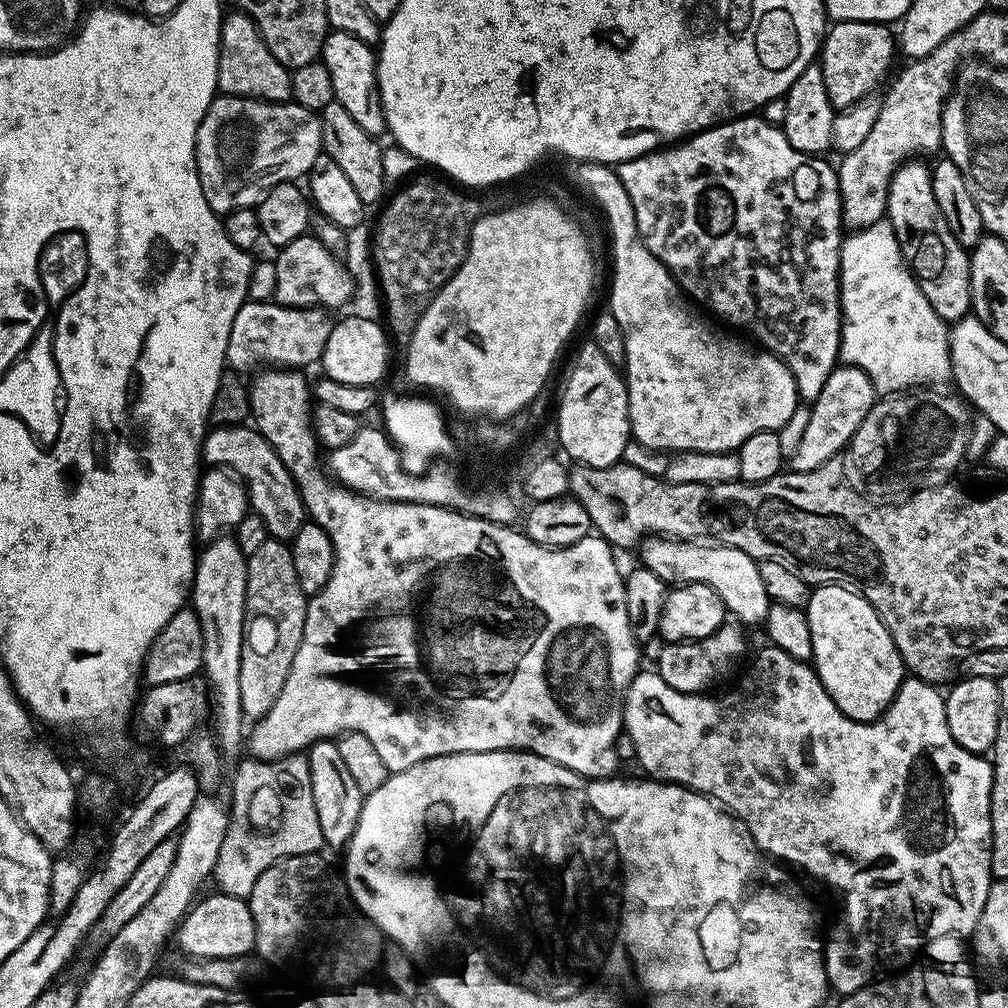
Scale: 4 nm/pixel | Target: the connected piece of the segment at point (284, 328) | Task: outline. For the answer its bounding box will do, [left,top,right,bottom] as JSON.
[227,300,335,373]

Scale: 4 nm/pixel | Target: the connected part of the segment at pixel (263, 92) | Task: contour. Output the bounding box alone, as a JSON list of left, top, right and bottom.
[216,10,292,102]

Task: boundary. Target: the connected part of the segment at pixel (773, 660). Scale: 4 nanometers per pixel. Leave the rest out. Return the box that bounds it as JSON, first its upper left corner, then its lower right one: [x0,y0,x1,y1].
[624,646,994,997]

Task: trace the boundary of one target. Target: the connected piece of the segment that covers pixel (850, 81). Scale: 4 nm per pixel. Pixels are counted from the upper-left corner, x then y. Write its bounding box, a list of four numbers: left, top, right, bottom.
[818,20,897,110]

